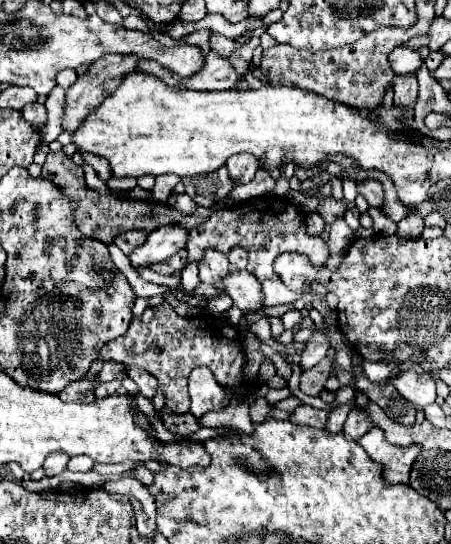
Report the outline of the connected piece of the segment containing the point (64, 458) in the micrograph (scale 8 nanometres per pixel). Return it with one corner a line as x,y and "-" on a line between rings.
52,453
46,457
42,469
44,469
44,477
54,477
54,475
60,475
64,469
66,469
66,463
68,463
68,455
66,453

